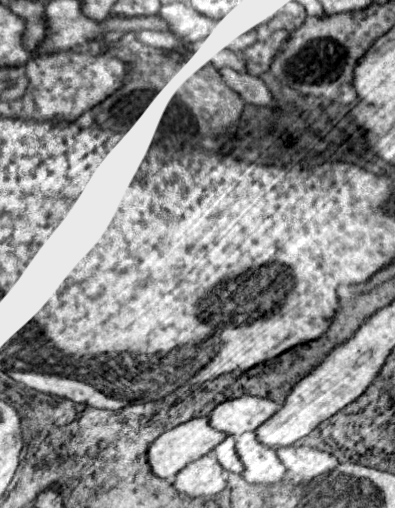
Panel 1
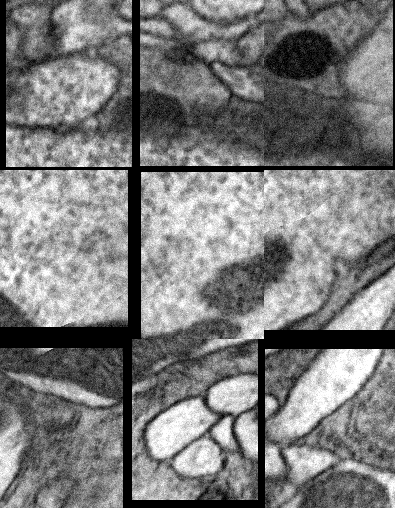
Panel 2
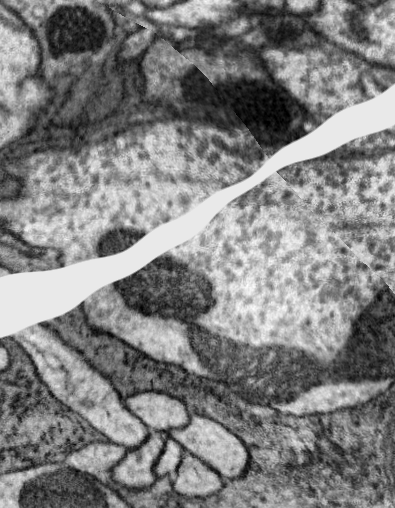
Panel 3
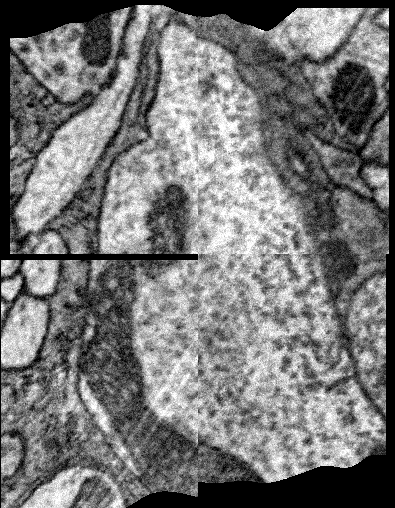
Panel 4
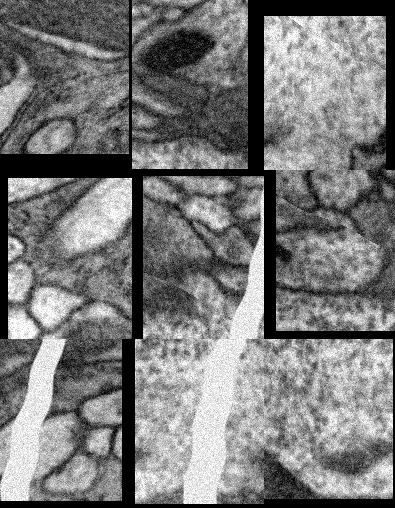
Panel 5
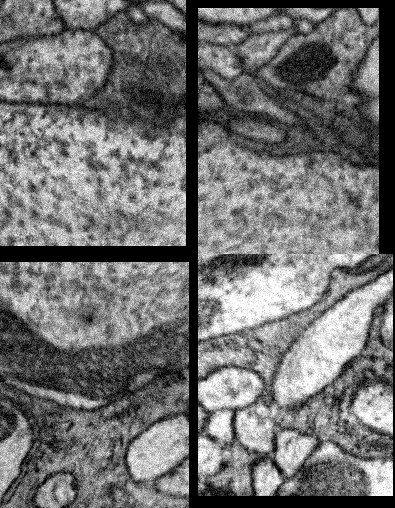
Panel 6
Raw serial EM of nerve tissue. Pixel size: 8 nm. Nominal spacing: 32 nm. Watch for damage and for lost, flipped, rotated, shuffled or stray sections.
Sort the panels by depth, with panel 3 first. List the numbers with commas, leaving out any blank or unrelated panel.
3, 1, 2, 4, 6, 5

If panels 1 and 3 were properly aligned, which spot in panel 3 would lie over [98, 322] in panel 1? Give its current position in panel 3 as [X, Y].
[301, 312]

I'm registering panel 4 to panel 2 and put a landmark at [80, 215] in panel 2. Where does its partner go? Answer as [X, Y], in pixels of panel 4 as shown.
[244, 335]

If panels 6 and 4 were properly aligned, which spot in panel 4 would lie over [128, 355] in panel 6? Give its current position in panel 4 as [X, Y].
[119, 333]

